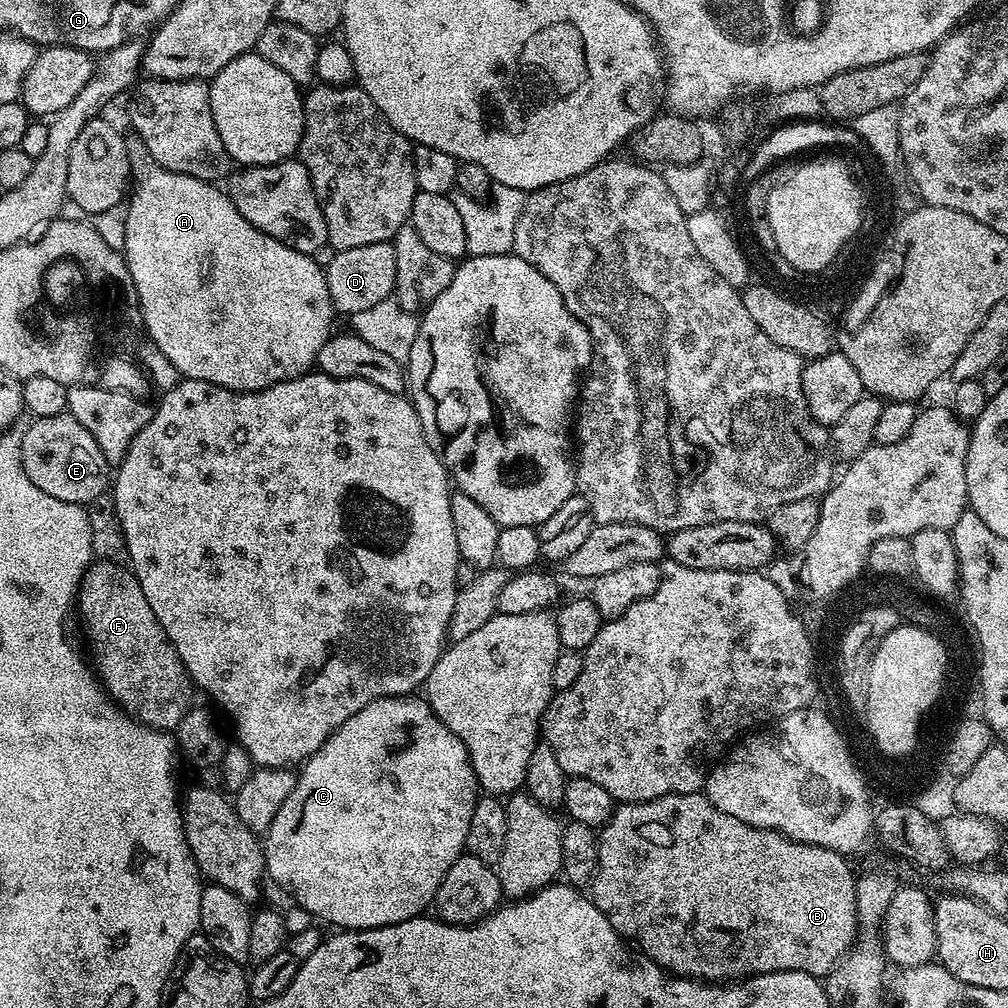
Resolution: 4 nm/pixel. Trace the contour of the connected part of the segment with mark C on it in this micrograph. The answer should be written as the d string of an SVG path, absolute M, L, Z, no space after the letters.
M415 695L387 696L366 705L354 718L350 718L326 741L310 759L304 761L296 777L290 798L282 802L282 810L274 814L268 831L262 840L264 866L269 881L281 884L293 897L295 903L303 906L317 921L337 924L340 930L359 930L361 928L389 928L392 924L406 922L410 918L429 911L438 890L446 878L446 870L454 866L459 856L465 855L466 834L470 830L470 818L478 799L478 785L474 766L468 757L466 746L436 717L427 699L415 700Z

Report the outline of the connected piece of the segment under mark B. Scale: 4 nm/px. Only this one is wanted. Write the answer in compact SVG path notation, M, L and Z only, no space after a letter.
M700 792L663 796L641 804L621 803L599 829L596 838L596 869L590 881L590 899L594 906L598 906L598 910L602 910L602 914L606 914L610 926L614 926L619 936L623 936L629 945L635 946L648 959L674 976L701 982L739 982L749 976L761 976L767 972L805 972L817 978L827 978L858 939L856 876L844 860L847 859L843 852L804 844L780 832L747 825L746 822L723 813Z

